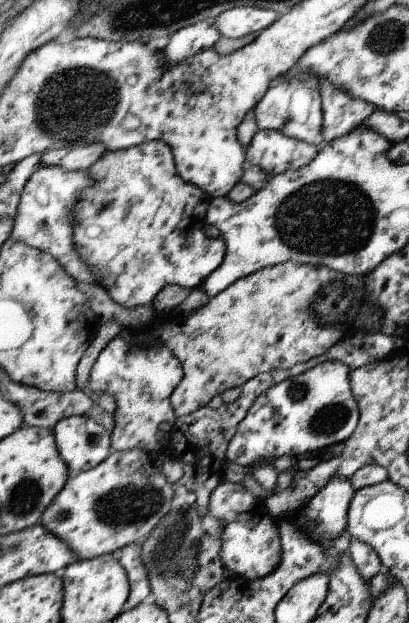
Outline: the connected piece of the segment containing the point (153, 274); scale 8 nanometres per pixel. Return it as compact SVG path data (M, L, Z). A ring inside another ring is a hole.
M152 141L138 146L127 148L126 150L116 150L114 152L105 151L102 158L95 162L89 169L94 175L96 184L90 187L87 195L79 203L77 207L77 227L75 227L75 247L77 247L83 260L90 265L93 272L99 273L102 279L102 287L105 288L109 295L119 305L126 308L134 308L142 306L143 304L152 304L153 299L159 291L166 285L177 284L187 289L195 289L201 287L202 283L222 265L226 257L226 243L225 240L219 236L218 238L210 238L205 236L204 227L208 225L206 220L206 211L210 207L213 198L202 188L196 185L187 183L184 179L179 179L178 171L175 171L175 164L173 163L173 149L170 144L164 141Z

